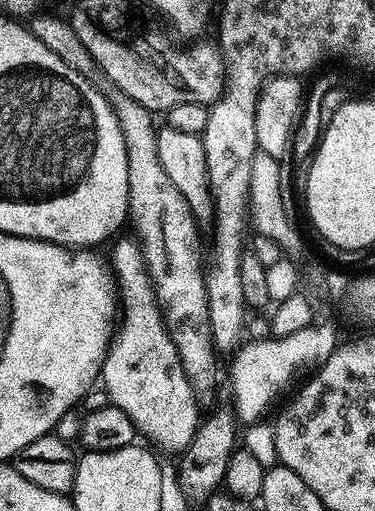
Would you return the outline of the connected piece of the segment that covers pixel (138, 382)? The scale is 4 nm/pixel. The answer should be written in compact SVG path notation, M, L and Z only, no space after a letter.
M135 239L118 241L114 242L116 245L115 250L111 253L109 269L113 274L114 284L117 286L117 305L120 310L123 308L123 318L120 321L118 318L119 330L114 330L107 353L103 356L101 370L101 382L103 381L103 383L101 385L110 397L110 404L125 411L125 415L129 415L129 419L140 434L145 433L147 436L153 437L167 449L182 451L193 439L201 420L199 405L195 402L197 394L186 371L183 370L179 351L167 333L167 324L163 321L162 311L159 310L159 300L155 298L155 286L152 285L151 275L147 272L147 260L143 257L140 242Z

